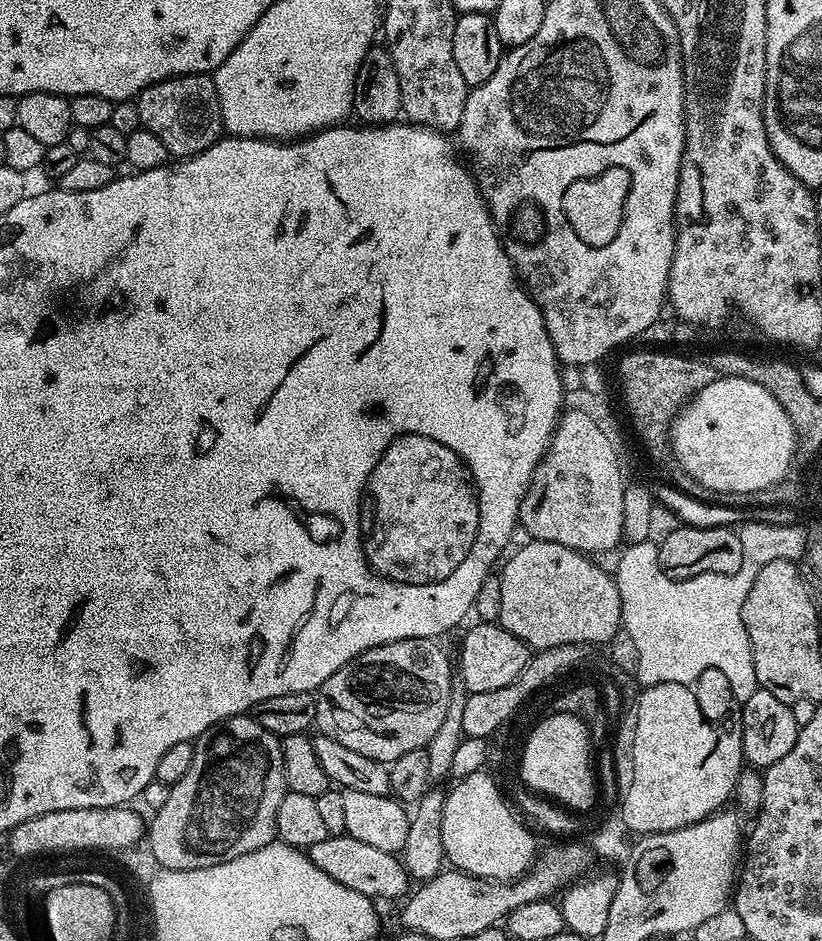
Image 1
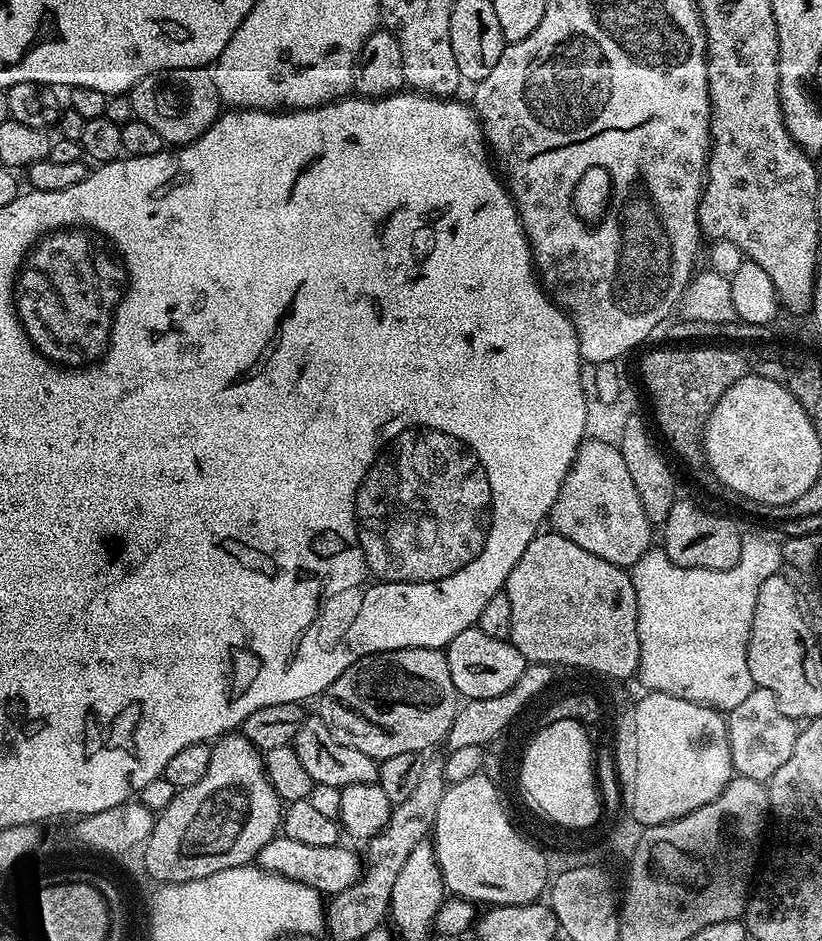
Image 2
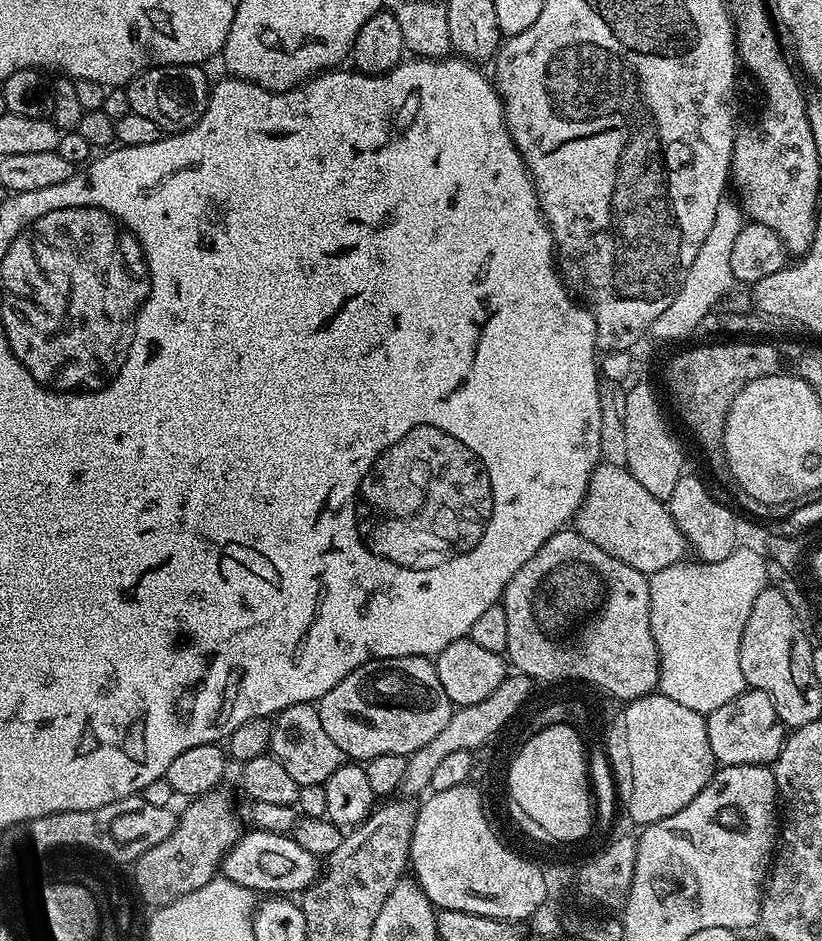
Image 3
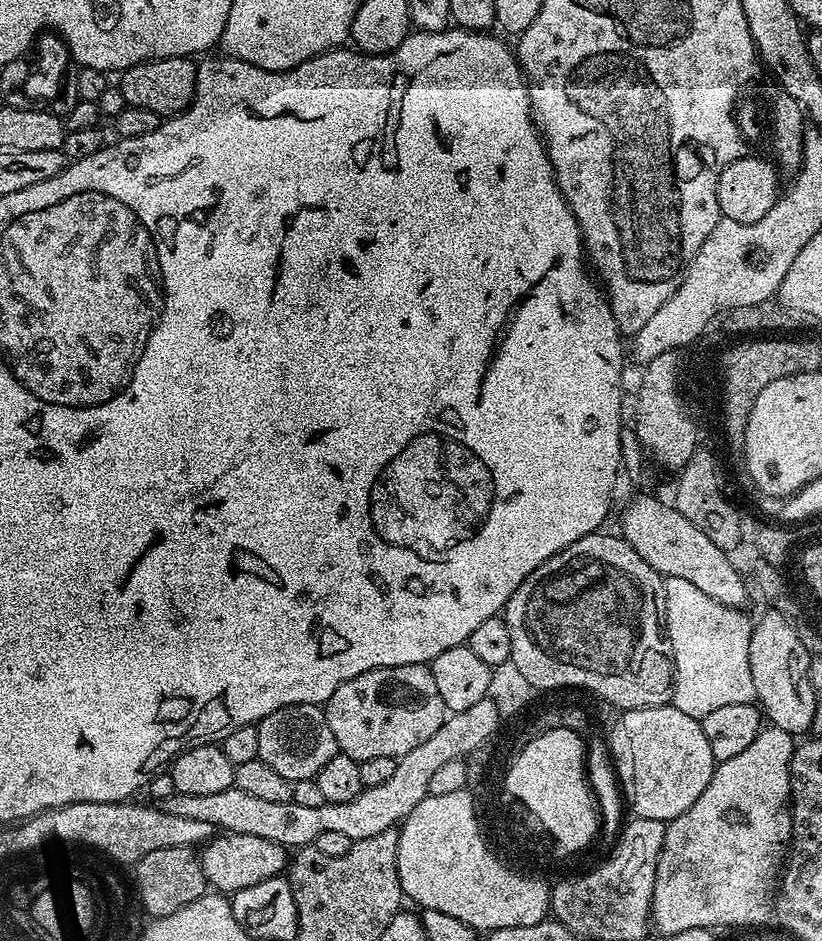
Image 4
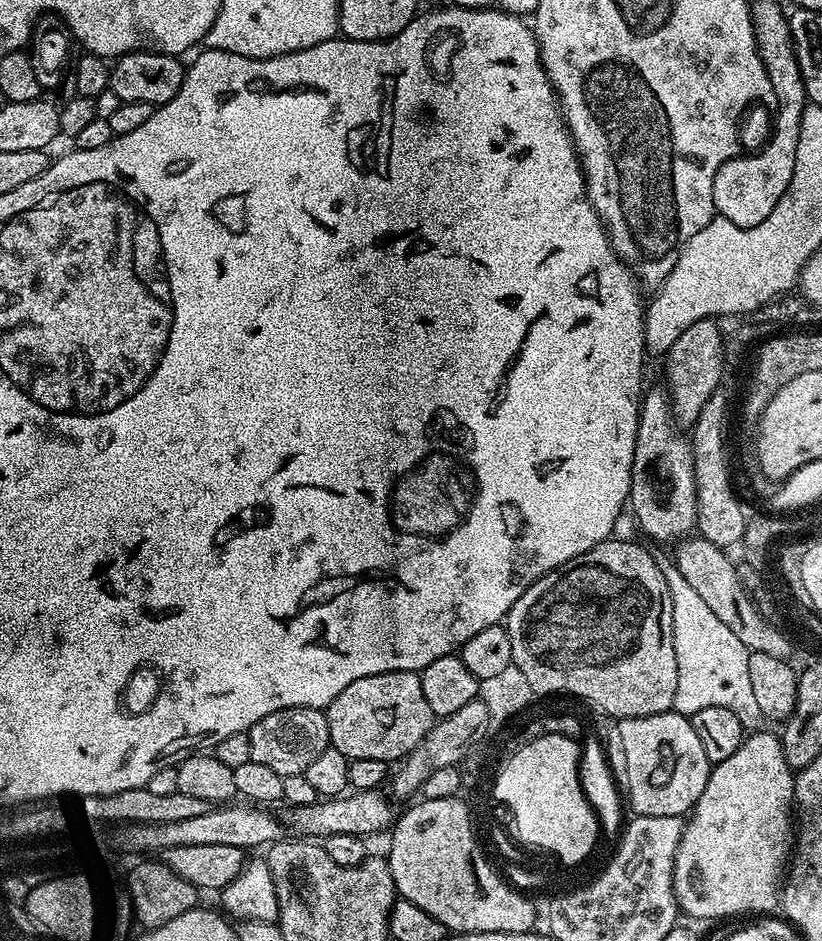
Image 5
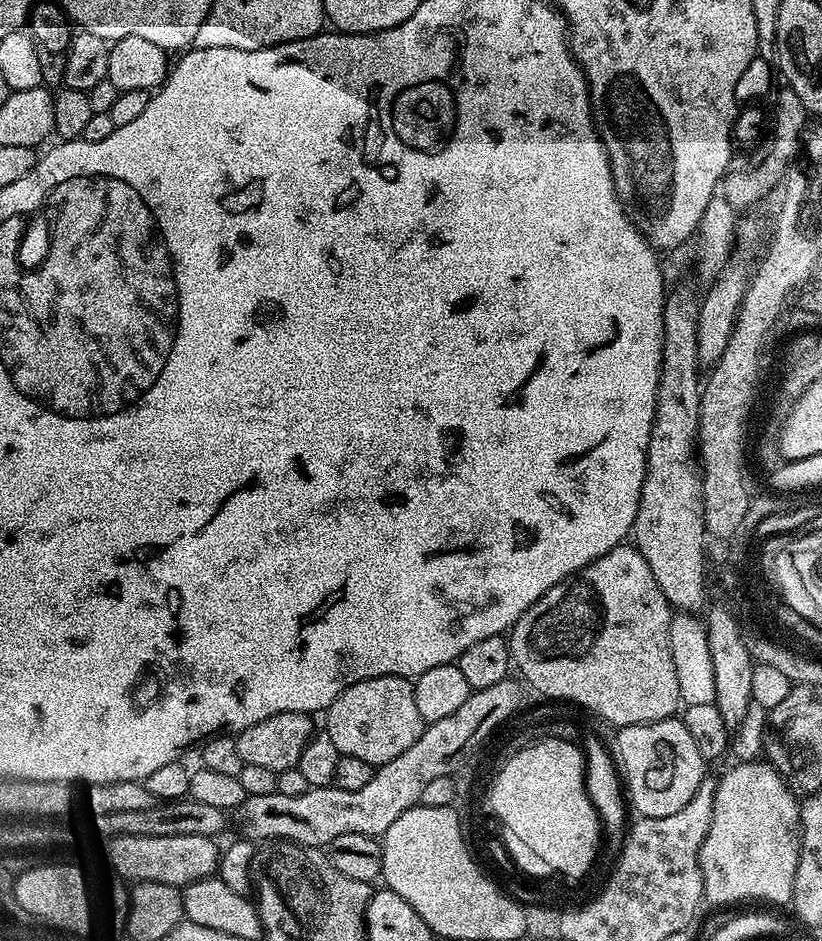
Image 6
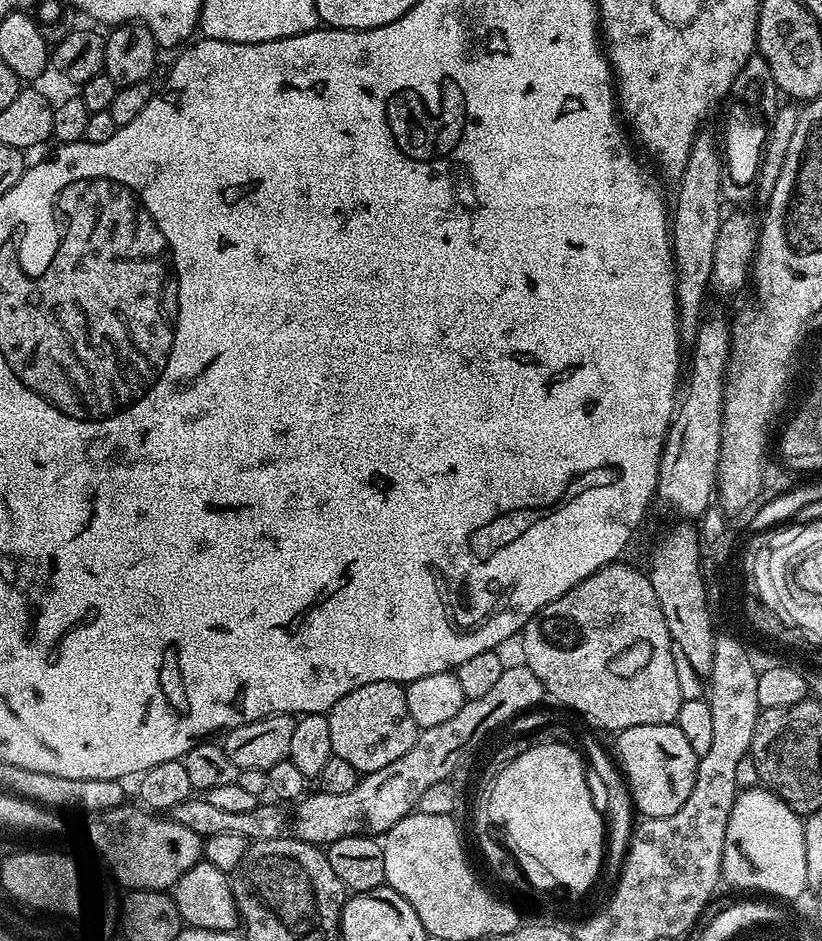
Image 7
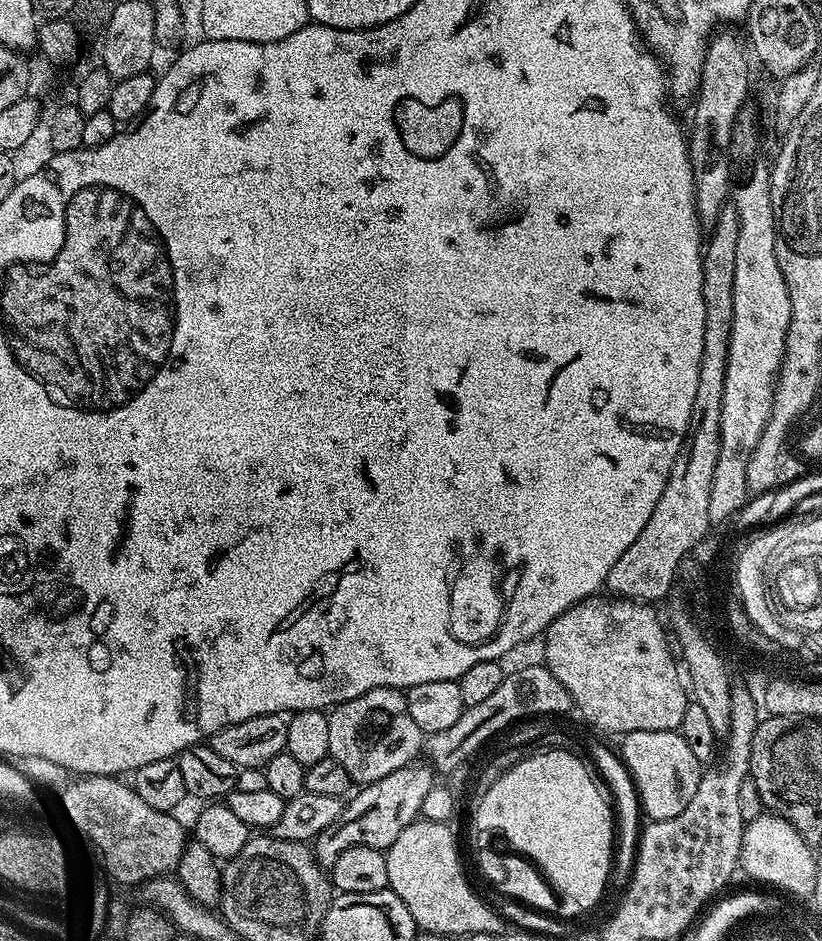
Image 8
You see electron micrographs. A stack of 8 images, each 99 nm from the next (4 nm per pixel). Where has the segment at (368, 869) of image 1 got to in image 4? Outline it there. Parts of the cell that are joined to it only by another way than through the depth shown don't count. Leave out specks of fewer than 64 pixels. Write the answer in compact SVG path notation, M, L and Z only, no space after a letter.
M227 831L213 835L212 839L203 845L199 857L200 869L203 870L205 878L220 894L237 892L246 886L254 886L254 882L266 882L266 878L281 875L290 863L290 852L287 847L266 838L254 837L252 834Z

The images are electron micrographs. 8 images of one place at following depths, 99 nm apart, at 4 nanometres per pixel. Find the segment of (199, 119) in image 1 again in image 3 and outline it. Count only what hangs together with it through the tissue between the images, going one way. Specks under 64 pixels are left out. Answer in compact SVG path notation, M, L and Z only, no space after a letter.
M167 64L140 72L126 85L131 112L150 118L160 127L161 133L185 132L202 118L208 105L210 79L204 71L198 64Z

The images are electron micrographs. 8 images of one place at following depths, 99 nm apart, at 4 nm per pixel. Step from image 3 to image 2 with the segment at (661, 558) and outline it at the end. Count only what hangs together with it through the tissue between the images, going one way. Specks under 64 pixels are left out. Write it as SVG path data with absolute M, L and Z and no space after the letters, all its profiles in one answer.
M585 439L572 463L572 469L566 474L564 487L550 513L551 531L557 532L562 538L570 538L570 542L582 546L582 550L590 550L590 554L598 554L611 564L631 566L639 560L642 553L653 547L652 529L654 524L639 501L634 481L626 470L626 465L619 447L605 441Z

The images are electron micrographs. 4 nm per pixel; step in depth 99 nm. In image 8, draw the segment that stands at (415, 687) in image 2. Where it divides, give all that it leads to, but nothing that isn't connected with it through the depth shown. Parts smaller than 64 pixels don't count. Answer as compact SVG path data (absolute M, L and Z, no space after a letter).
M375 688L358 698L350 698L346 702L337 704L335 708L327 713L330 722L330 750L329 756L338 761L339 765L350 774L353 785L363 786L373 784L386 774L394 774L394 770L404 768L413 763L416 756L421 755L422 745L425 743L425 733L418 730L418 725L414 723L414 718L410 718L407 695L398 688Z

